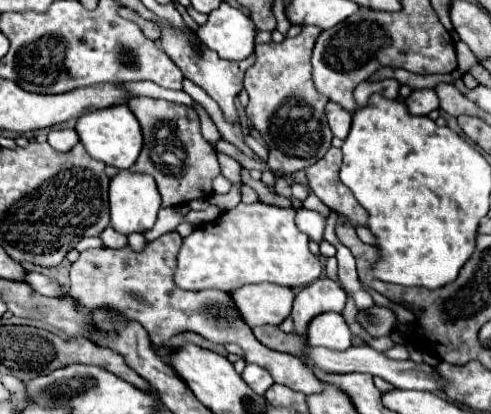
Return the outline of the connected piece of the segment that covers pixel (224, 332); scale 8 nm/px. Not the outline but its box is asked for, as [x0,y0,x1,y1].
[69,232,323,394]

